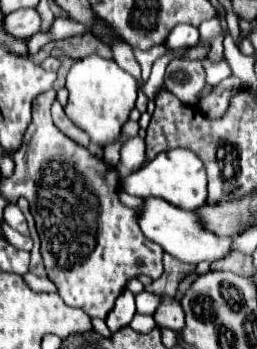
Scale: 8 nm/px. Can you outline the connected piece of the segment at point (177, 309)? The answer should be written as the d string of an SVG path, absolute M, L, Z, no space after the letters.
M161 294L161 302L153 312L153 318L159 328L171 328L177 332L185 326L185 316L179 302L167 294Z

